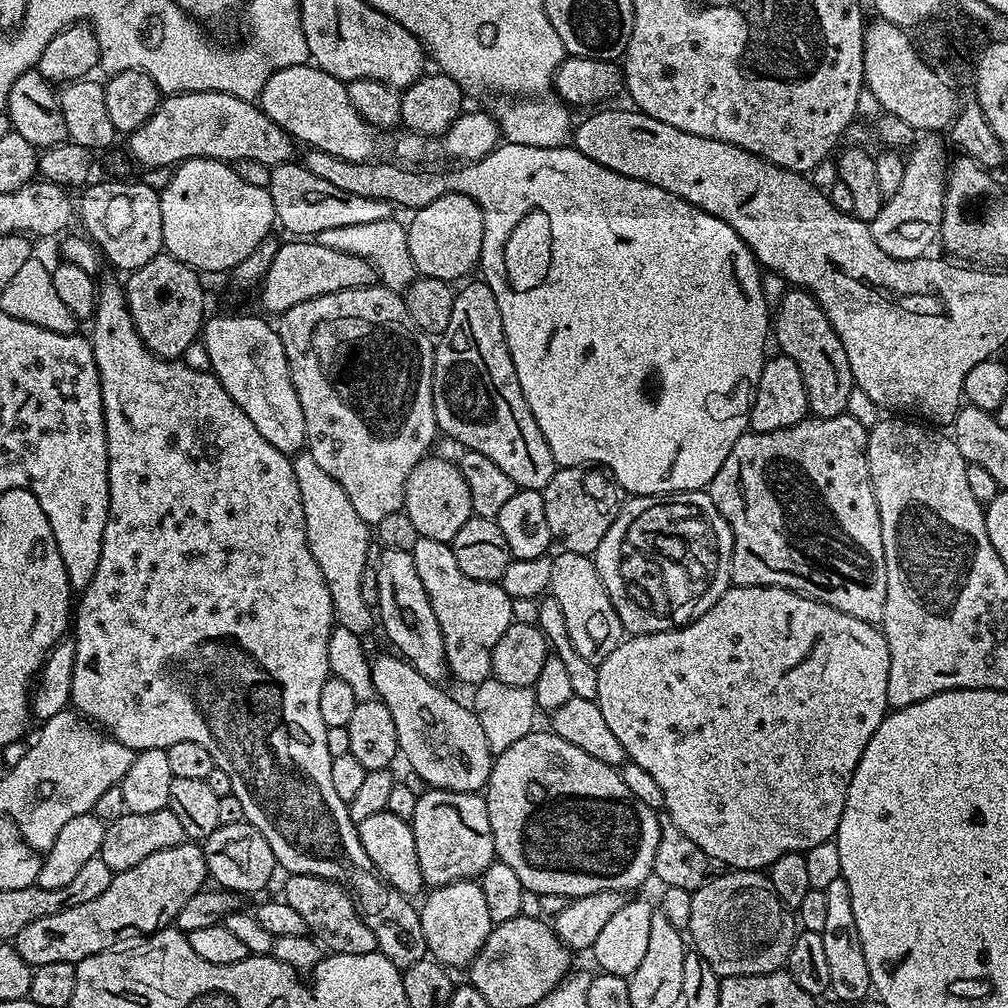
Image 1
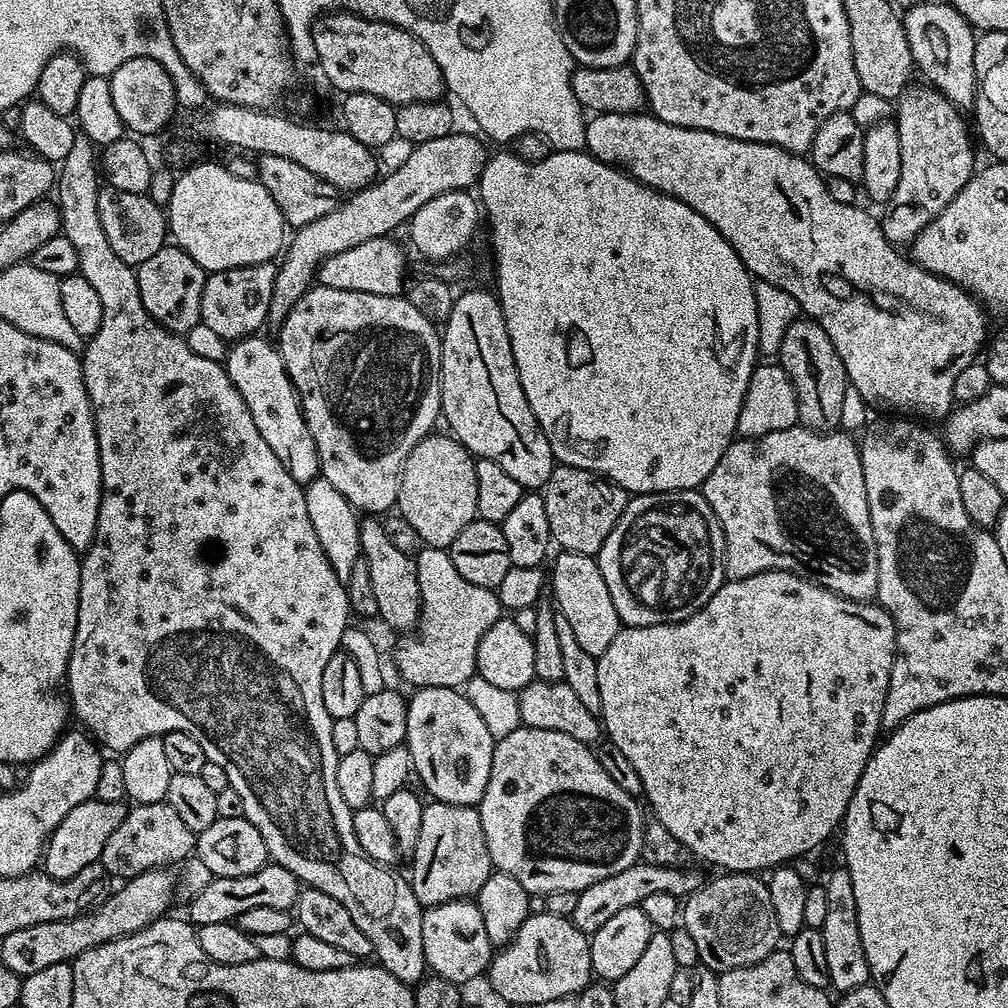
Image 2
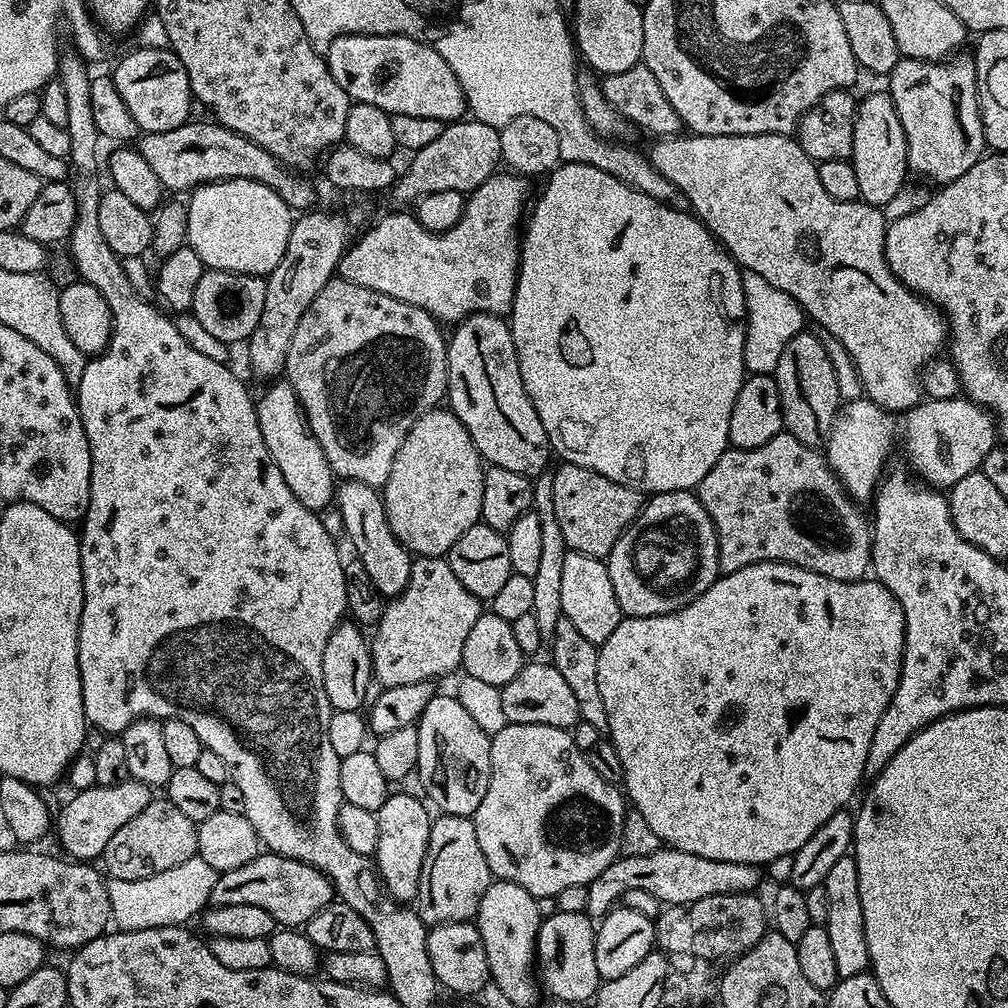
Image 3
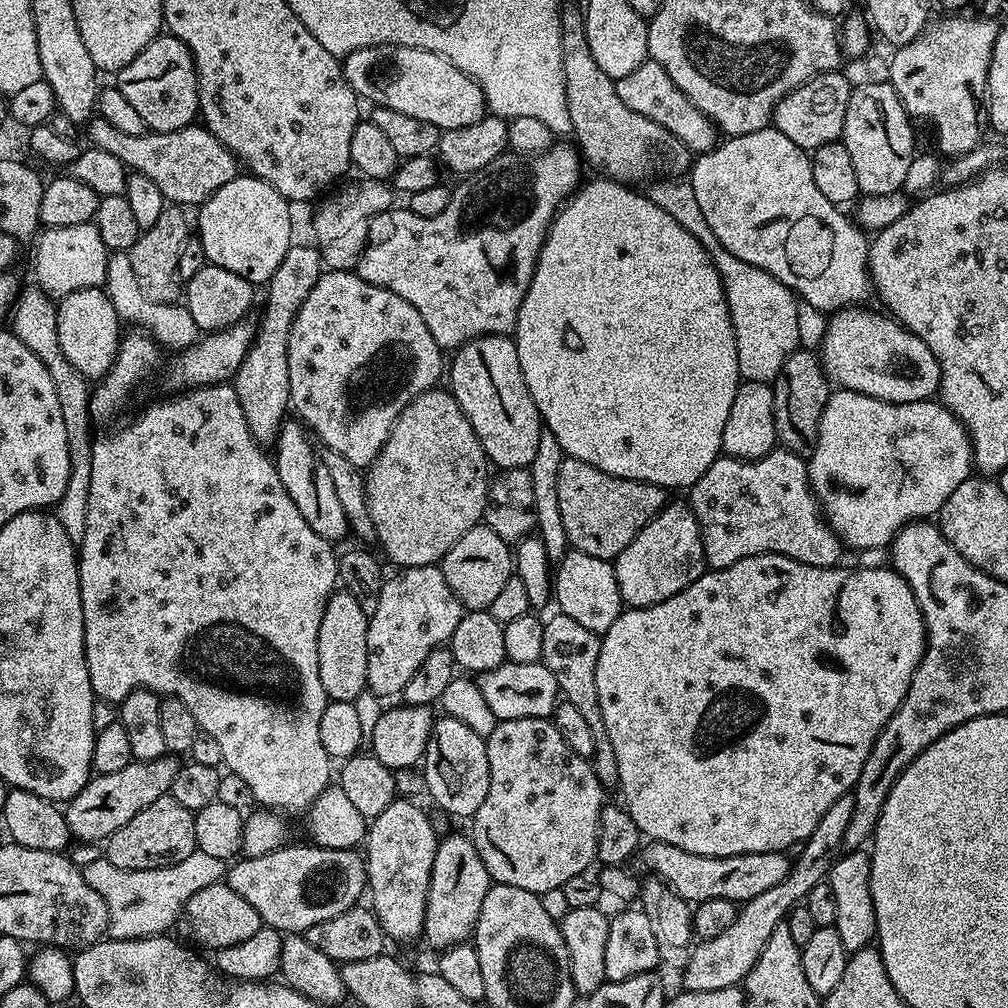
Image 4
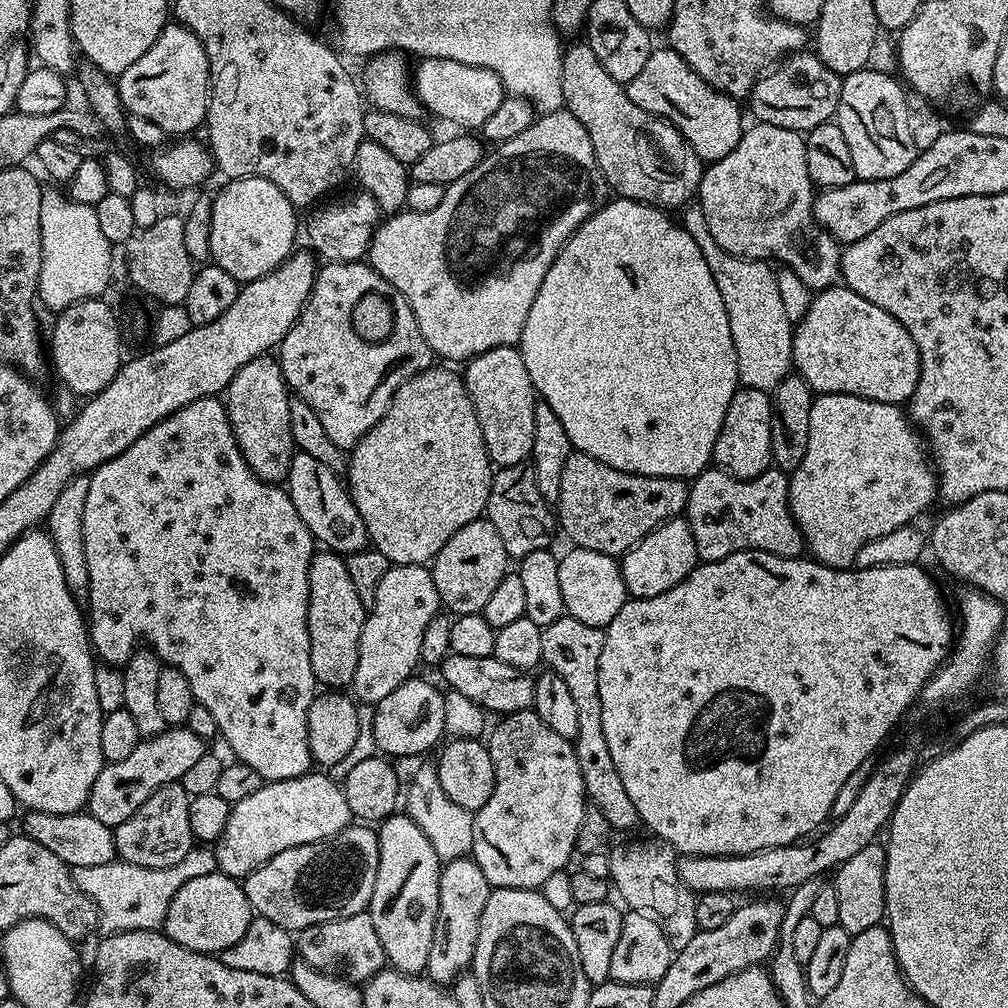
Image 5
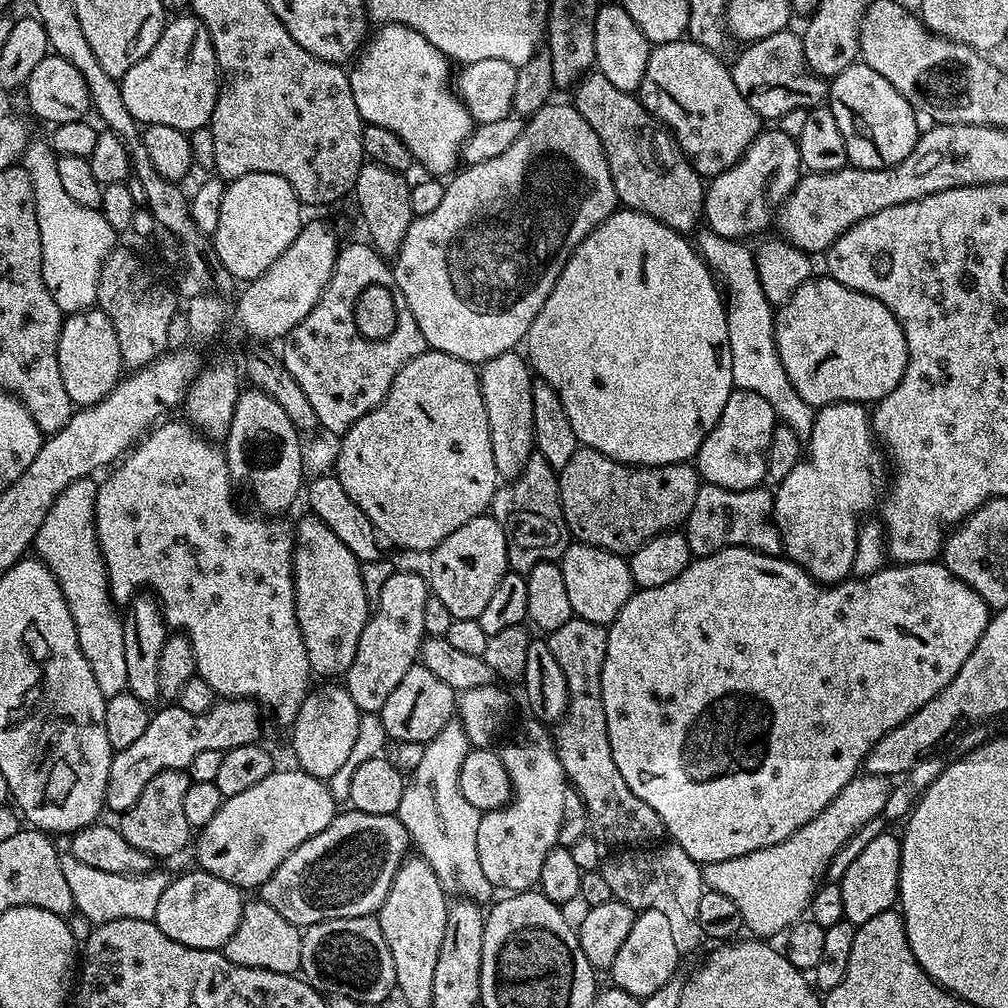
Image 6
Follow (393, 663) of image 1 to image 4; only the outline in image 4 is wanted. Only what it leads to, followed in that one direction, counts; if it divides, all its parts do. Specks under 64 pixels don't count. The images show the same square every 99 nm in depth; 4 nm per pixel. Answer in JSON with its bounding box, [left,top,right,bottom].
[422,715,490,816]

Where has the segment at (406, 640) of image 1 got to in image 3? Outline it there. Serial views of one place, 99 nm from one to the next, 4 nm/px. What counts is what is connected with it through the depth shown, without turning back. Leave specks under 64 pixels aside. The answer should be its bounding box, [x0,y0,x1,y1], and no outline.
[334,479,414,598]

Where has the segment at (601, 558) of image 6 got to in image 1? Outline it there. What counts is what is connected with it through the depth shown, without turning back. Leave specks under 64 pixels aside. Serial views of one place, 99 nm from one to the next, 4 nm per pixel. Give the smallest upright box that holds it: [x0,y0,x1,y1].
[550,550,625,666]

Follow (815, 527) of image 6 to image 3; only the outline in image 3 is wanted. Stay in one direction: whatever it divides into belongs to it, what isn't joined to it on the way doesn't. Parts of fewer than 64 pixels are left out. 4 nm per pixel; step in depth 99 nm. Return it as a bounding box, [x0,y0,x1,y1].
[826,395,998,501]

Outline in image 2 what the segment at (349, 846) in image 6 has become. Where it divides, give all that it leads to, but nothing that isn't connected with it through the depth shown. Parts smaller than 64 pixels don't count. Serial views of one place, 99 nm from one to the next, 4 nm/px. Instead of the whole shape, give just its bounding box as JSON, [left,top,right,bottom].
[187,863,302,926]

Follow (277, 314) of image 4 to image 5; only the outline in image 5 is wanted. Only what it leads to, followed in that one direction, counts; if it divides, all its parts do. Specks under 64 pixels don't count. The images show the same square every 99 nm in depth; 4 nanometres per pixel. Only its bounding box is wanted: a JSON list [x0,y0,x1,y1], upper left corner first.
[227,354,294,482]

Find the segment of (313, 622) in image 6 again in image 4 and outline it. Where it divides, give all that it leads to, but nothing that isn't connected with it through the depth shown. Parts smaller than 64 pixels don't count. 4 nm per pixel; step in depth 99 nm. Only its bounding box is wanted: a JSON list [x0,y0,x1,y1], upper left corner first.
[318,590,368,701]

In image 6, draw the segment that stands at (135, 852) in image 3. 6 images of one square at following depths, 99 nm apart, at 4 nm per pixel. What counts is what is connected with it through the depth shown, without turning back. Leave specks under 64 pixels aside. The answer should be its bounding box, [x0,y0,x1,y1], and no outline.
[118,770,194,858]

